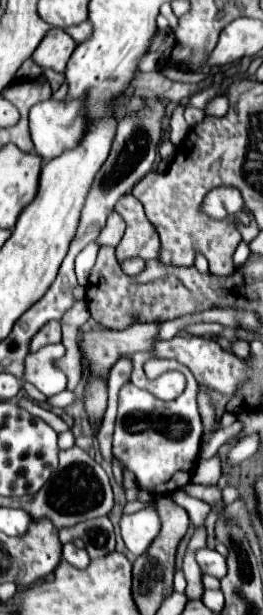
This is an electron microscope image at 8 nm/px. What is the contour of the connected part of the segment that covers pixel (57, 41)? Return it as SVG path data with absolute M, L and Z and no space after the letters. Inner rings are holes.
M51 28L51 32L45 34L45 38L41 40L41 44L37 46L37 50L33 52L31 58L41 68L51 68L55 72L63 72L75 46L77 44L73 42L73 38L67 32L63 32L59 28Z

